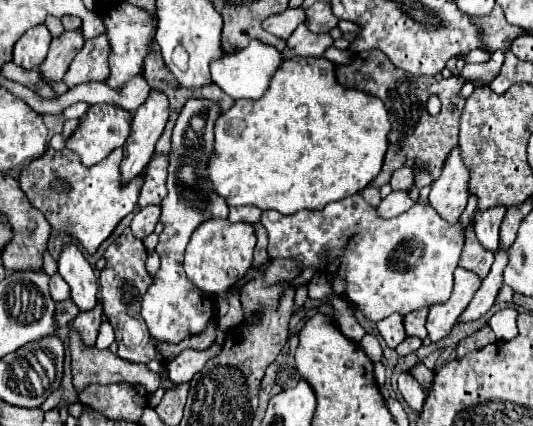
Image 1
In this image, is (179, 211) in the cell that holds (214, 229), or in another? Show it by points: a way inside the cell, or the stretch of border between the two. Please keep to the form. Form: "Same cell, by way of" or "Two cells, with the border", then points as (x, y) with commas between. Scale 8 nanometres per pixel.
Two cells, with the border (203, 291), (188, 280), (183, 269), (183, 259), (188, 242), (190, 242), (194, 230), (199, 228), (200, 224), (212, 218), (228, 219)

